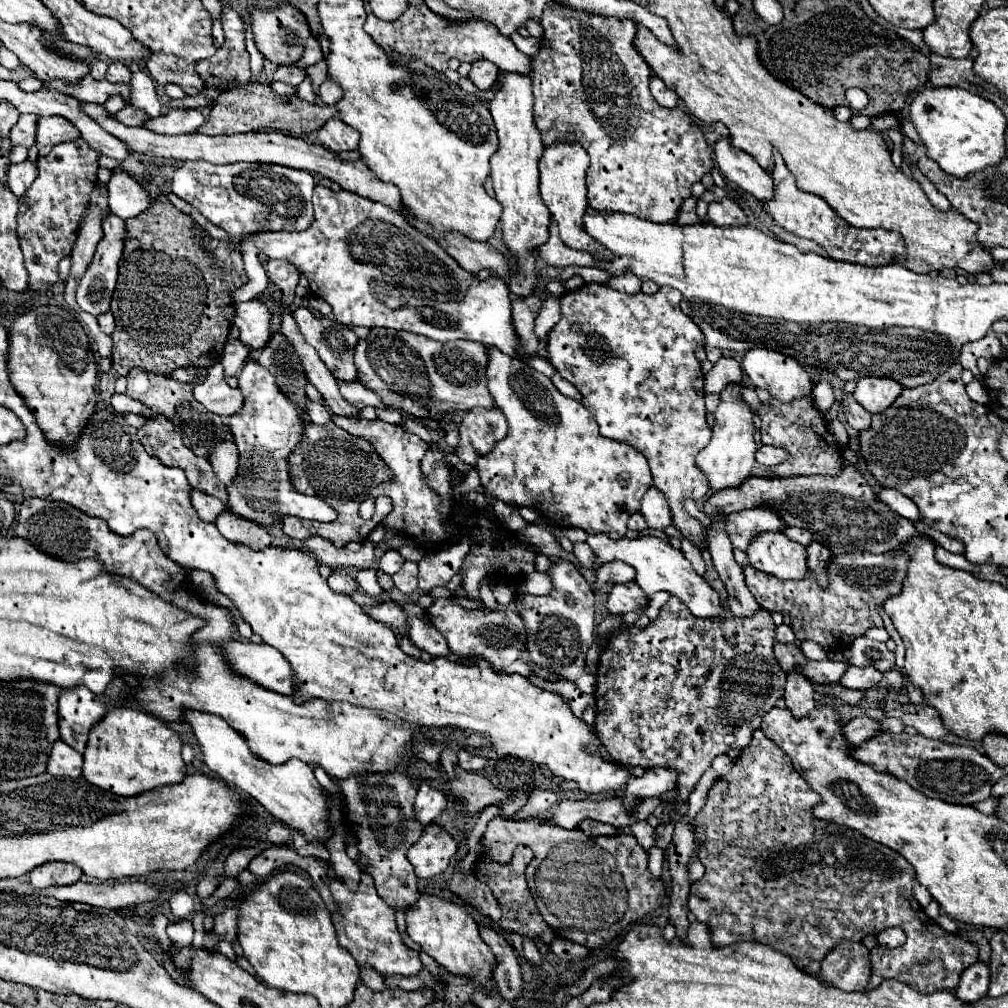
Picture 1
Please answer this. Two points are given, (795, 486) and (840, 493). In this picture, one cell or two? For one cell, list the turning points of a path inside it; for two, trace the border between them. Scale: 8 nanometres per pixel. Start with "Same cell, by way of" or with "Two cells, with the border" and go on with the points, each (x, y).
Same cell, by way of (815, 499)

